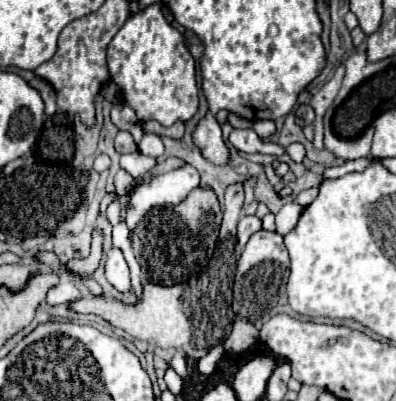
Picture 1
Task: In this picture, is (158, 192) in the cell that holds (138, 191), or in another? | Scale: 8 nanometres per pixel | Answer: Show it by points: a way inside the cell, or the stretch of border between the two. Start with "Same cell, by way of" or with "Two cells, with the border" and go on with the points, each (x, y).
Same cell, by way of (148, 193)

